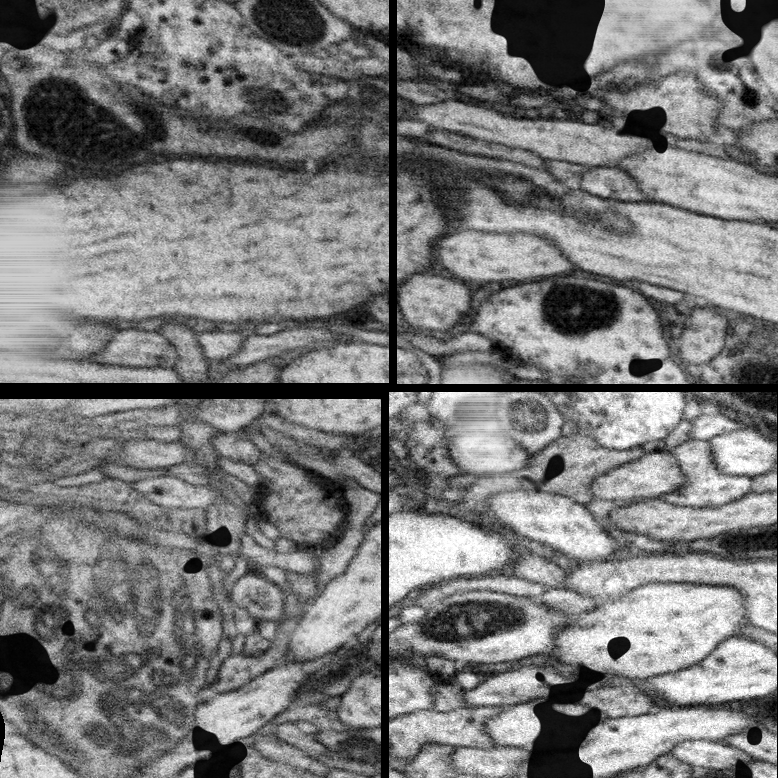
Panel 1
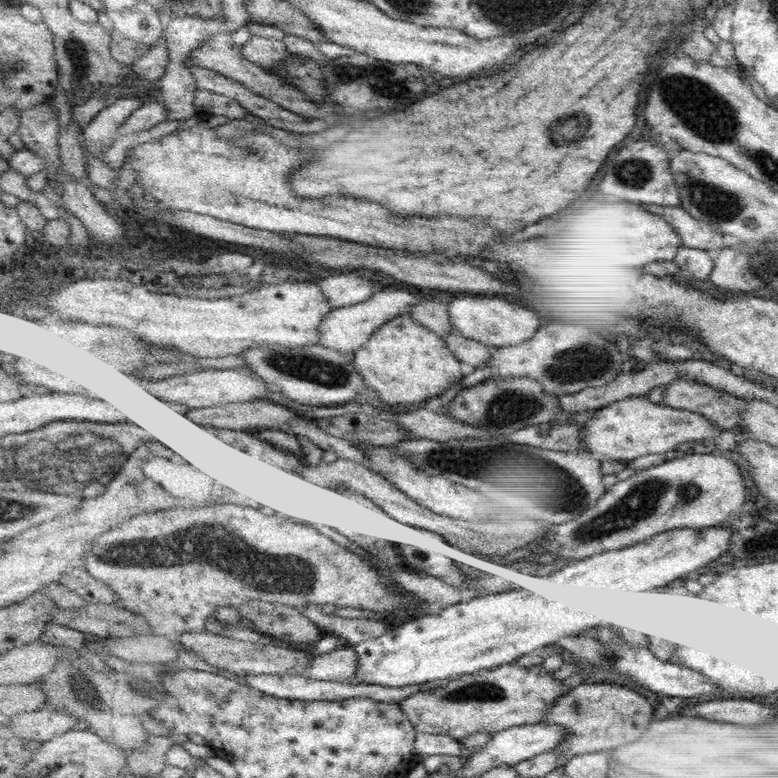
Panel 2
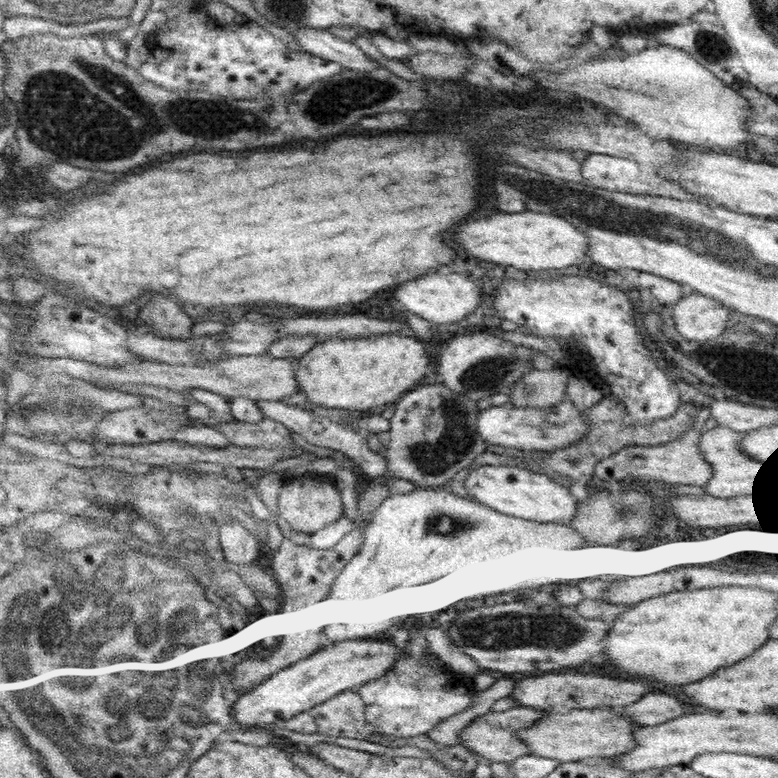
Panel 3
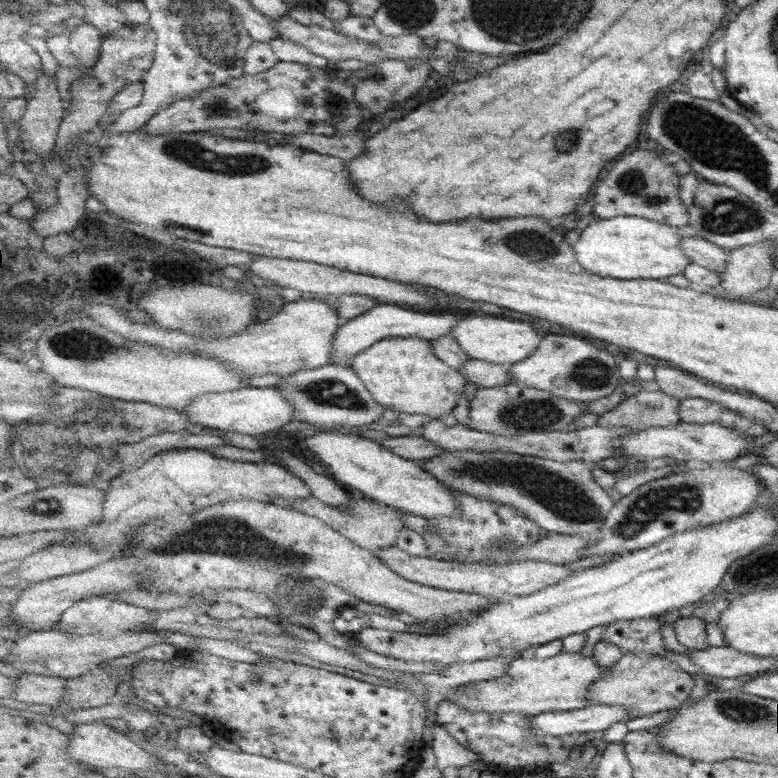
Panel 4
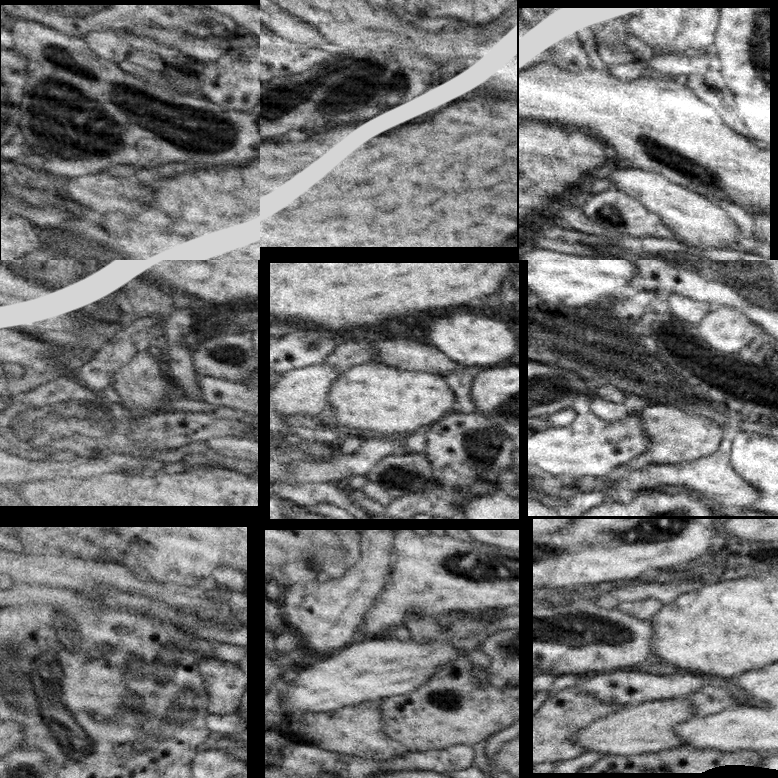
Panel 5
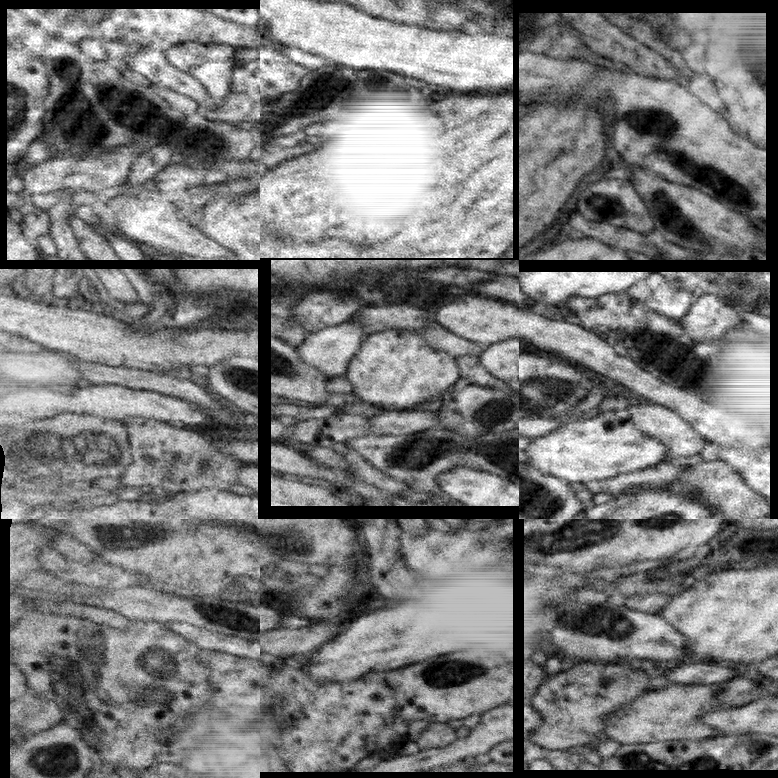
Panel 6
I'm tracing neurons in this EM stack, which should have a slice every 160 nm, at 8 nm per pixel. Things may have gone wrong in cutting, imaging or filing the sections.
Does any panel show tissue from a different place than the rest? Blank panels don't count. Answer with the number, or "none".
none

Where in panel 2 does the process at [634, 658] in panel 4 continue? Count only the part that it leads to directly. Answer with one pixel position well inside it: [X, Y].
[598, 717]

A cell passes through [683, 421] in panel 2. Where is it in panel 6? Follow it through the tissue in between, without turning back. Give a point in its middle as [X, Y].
[610, 445]

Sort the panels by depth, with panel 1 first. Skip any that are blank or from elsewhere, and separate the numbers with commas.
1, 3, 5, 6, 2, 4

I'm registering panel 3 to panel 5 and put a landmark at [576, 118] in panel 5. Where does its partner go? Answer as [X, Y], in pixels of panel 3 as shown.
[577, 83]

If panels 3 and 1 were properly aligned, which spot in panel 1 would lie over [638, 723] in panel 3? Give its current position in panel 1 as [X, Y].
[636, 717]

